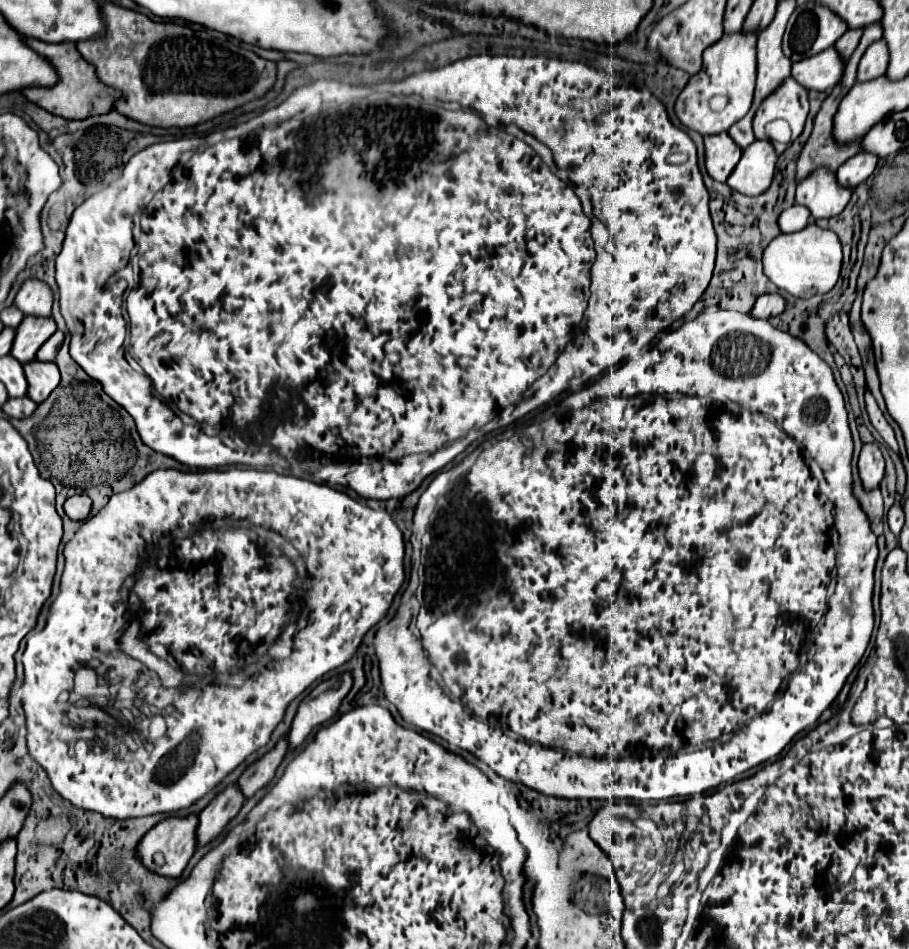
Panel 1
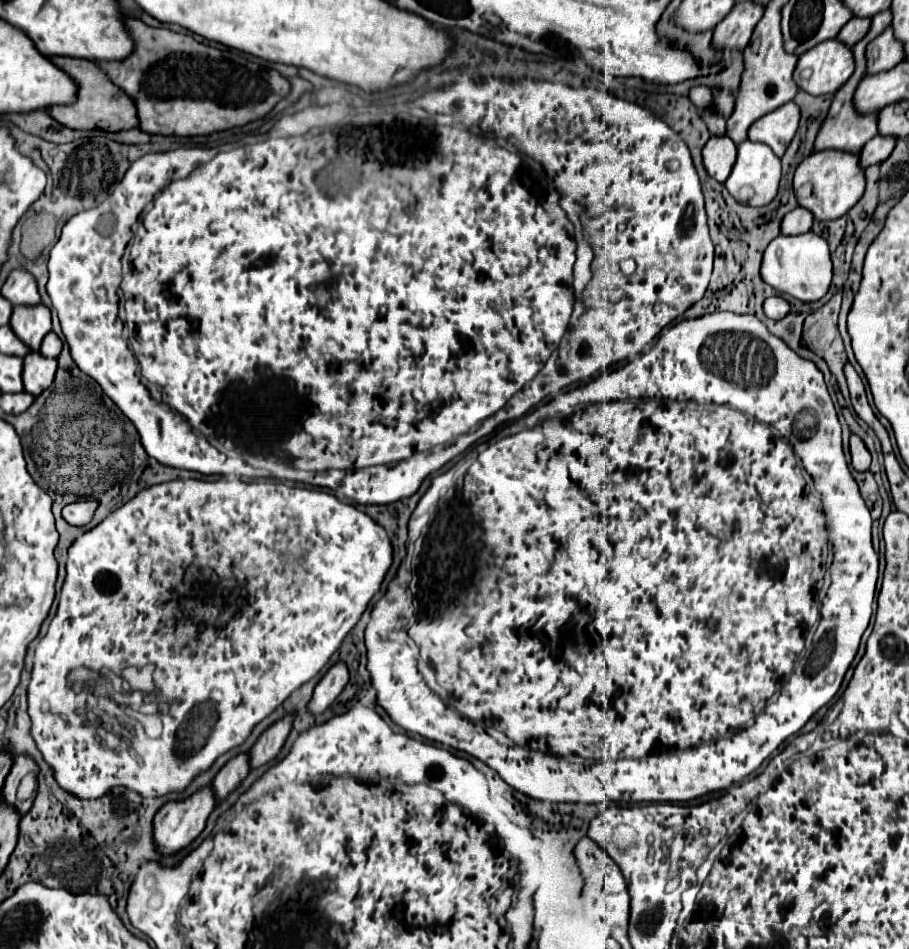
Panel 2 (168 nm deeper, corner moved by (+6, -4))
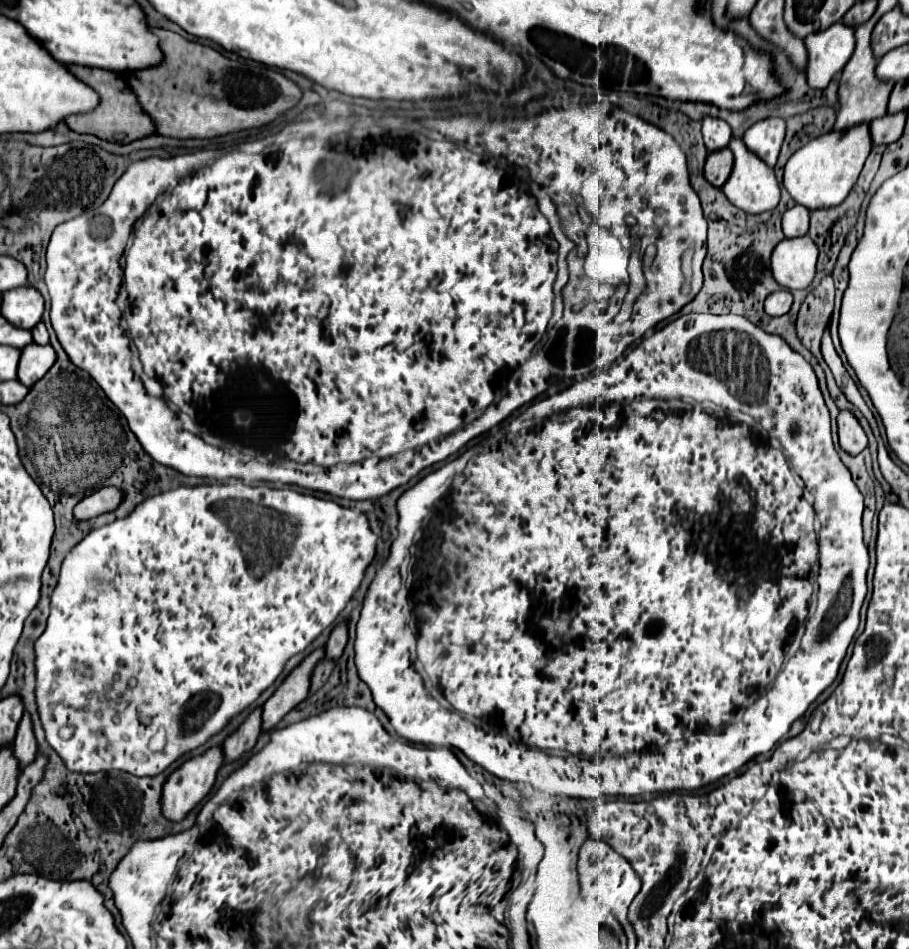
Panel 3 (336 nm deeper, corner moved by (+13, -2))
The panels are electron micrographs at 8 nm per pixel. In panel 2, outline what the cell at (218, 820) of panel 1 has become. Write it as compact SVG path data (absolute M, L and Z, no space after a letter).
M239 753L233 759L229 759L221 771L213 779L213 789L217 795L217 801L223 801L249 773L249 753Z

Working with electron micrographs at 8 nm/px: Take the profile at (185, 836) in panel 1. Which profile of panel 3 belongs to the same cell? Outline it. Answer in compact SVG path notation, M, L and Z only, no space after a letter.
M212 747L212 749L208 749L204 755L192 757L192 759L186 761L182 767L178 767L178 769L168 777L168 781L164 783L162 799L160 799L162 815L164 815L168 821L174 821L174 823L184 821L186 815L210 793L210 789L212 789L212 785L214 785L214 781L216 781L216 773L218 773L220 767L222 767L222 749L220 749L220 747Z

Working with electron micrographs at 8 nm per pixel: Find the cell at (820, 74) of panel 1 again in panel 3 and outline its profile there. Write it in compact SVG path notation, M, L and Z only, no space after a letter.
M834 23L828 27L828 31L808 35L804 43L808 49L808 85L812 89L826 89L854 53L854 29L842 23Z

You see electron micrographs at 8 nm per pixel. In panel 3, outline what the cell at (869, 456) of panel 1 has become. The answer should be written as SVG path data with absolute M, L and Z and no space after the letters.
M840 411L838 415L838 437L840 437L840 447L848 455L858 455L868 445L864 429L850 411Z

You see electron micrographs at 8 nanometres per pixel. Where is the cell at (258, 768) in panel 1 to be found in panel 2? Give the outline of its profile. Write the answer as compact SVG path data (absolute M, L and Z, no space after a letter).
M285 715L263 731L263 735L251 747L251 767L261 767L279 753L279 749L283 747L285 739L291 731L293 719L295 719L295 715Z

